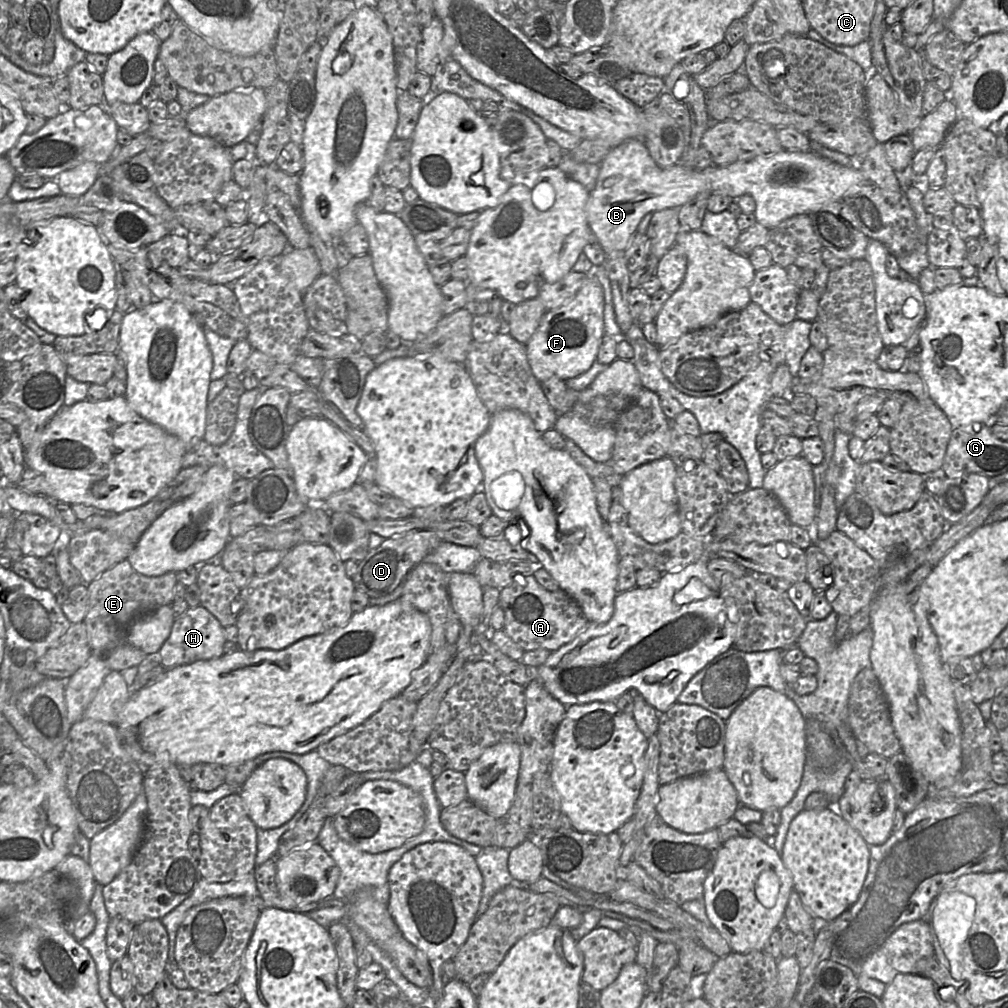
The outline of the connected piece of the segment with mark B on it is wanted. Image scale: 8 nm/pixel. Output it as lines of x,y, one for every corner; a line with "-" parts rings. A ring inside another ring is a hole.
628,139
613,147
600,163
596,185
590,191
585,205
587,223
589,230
597,236
605,255
613,251
624,251
637,232
638,224
647,213
669,208
680,208
697,194
707,191
711,194
728,195
736,202
744,194
751,195
756,202
754,215
757,222
770,230
789,217
798,214
811,214
827,204
841,201
842,195
851,186
867,182
860,170
860,161
852,160
852,165
843,166
819,156
813,151
796,152
783,149
775,154
759,156
727,166
712,165
703,170
682,163
661,168
652,159
643,141

